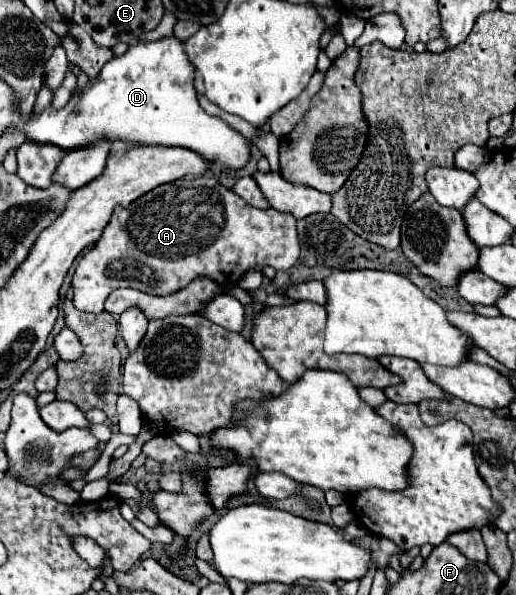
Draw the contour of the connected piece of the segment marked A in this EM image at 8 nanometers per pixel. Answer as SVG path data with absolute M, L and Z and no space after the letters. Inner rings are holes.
M187 176L187 178L179 178L179 180L171 182L171 184L157 186L157 188L153 188L151 192L143 194L143 196L137 198L127 210L123 210L123 208L117 208L117 210L115 210L115 214L111 216L111 222L109 222L107 228L103 230L103 236L97 240L97 244L95 244L91 250L87 250L87 252L83 254L83 258L79 260L79 264L77 264L77 268L75 268L75 274L73 274L73 304L75 304L75 308L79 308L79 310L83 310L83 312L99 314L99 312L103 312L103 304L105 304L107 296L109 296L113 290L117 290L117 288L133 288L133 290L141 290L141 292L145 292L145 294L165 296L165 294L173 294L175 290L185 288L189 282L193 282L193 280L199 278L199 276L211 278L211 280L217 282L219 286L229 288L229 286L235 286L235 284L241 280L241 276L243 276L245 272L249 272L249 270L257 270L257 272L259 272L263 266L271 266L271 268L275 268L275 270L289 270L289 268L297 262L297 258L299 258L299 240L297 240L295 224L297 224L297 220L295 220L291 214L283 214L283 212L277 212L277 210L273 210L273 208L269 208L269 210L259 210L259 208L247 204L247 202L245 202L241 196L237 196L233 190L225 188L223 184L219 184L215 178L209 178L209 176Z

